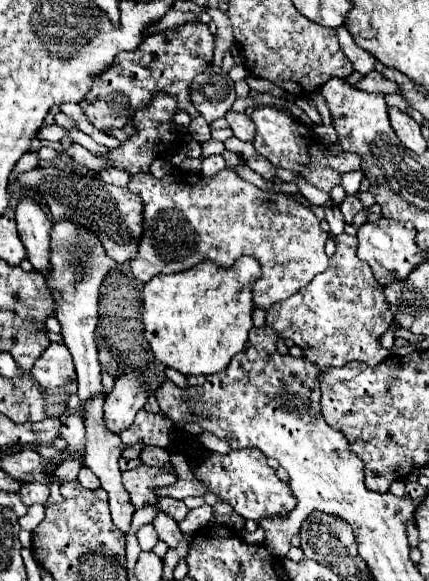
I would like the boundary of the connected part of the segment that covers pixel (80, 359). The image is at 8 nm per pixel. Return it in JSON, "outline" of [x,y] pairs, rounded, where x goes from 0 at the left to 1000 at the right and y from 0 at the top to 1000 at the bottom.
{"outline":[[[142,379],[124,386],[119,396],[119,468],[110,475],[110,492],[128,509],[128,547],[142,554],[142,575],[152,582],[152,596],[161,599],[179,651],[184,651],[184,699],[175,713],[198,723],[198,688],[212,688],[217,682],[245,682],[240,661],[235,661],[235,627],[226,616],[221,599],[221,565],[231,551],[226,537],[226,516],[231,516],[231,492],[240,478],[268,461],[273,454],[245,441],[245,430],[226,406],[203,399],[198,392]]]}

